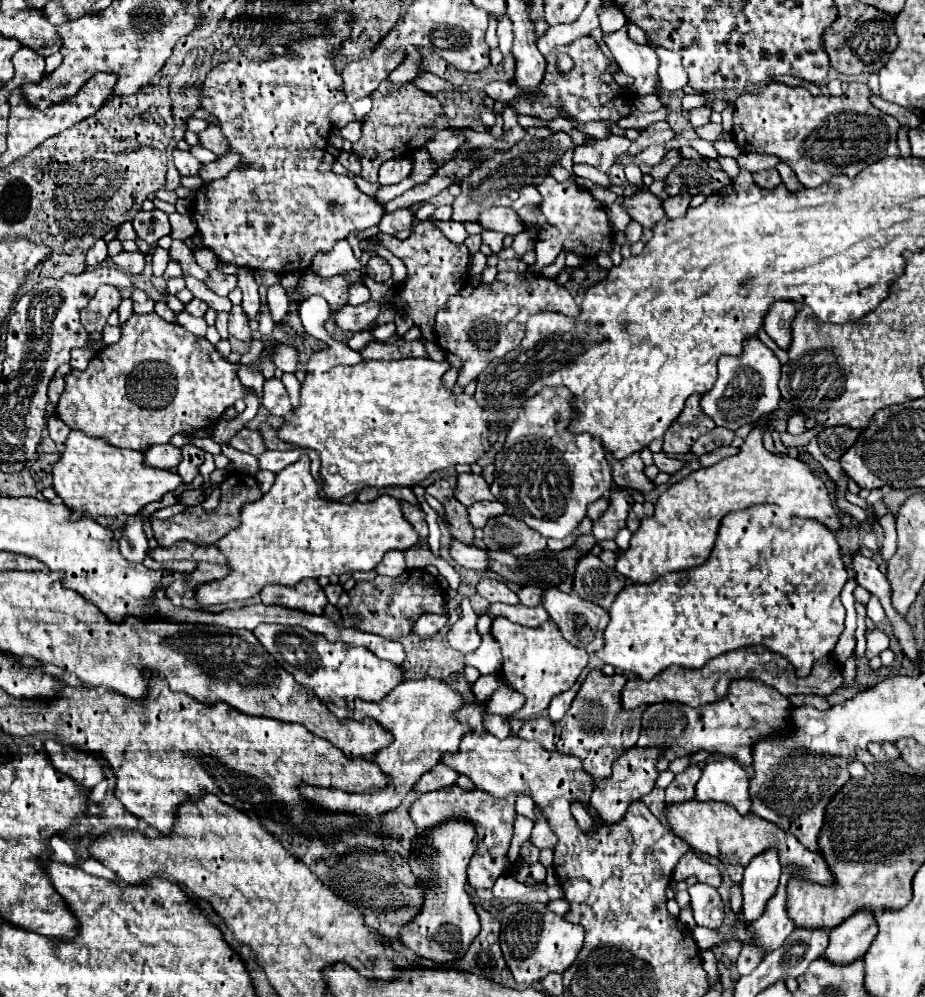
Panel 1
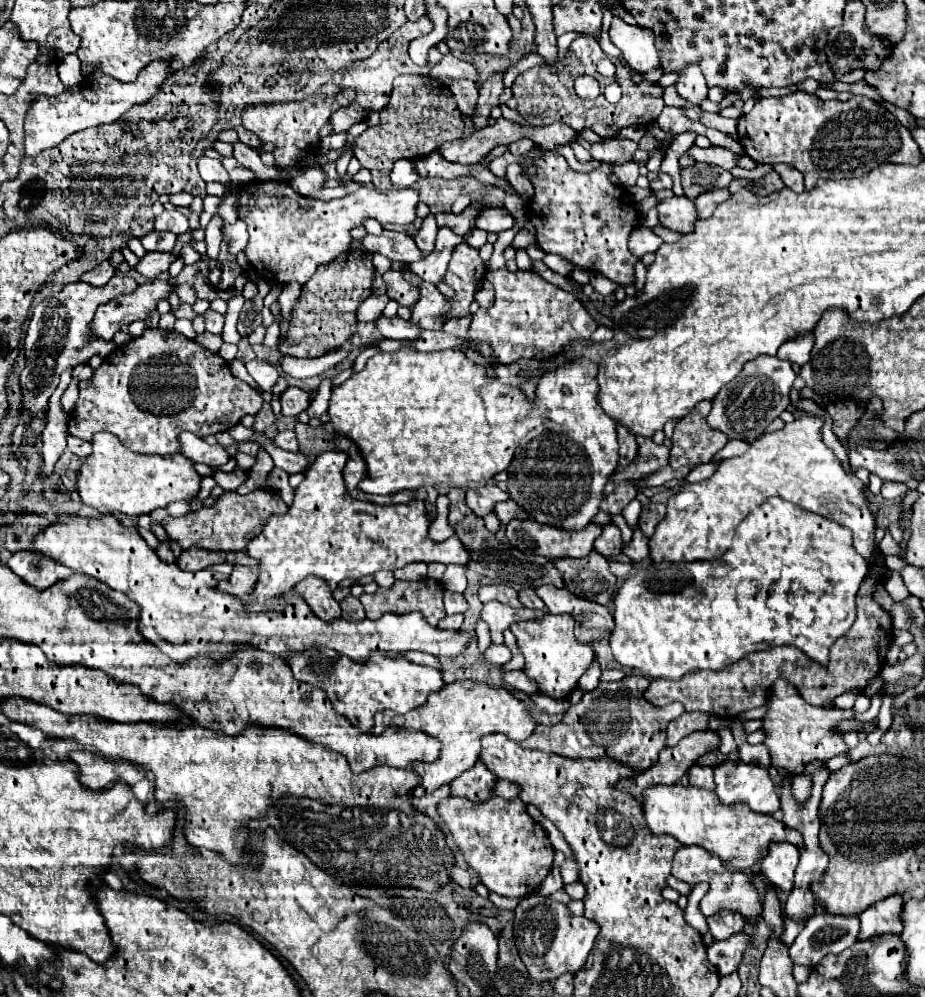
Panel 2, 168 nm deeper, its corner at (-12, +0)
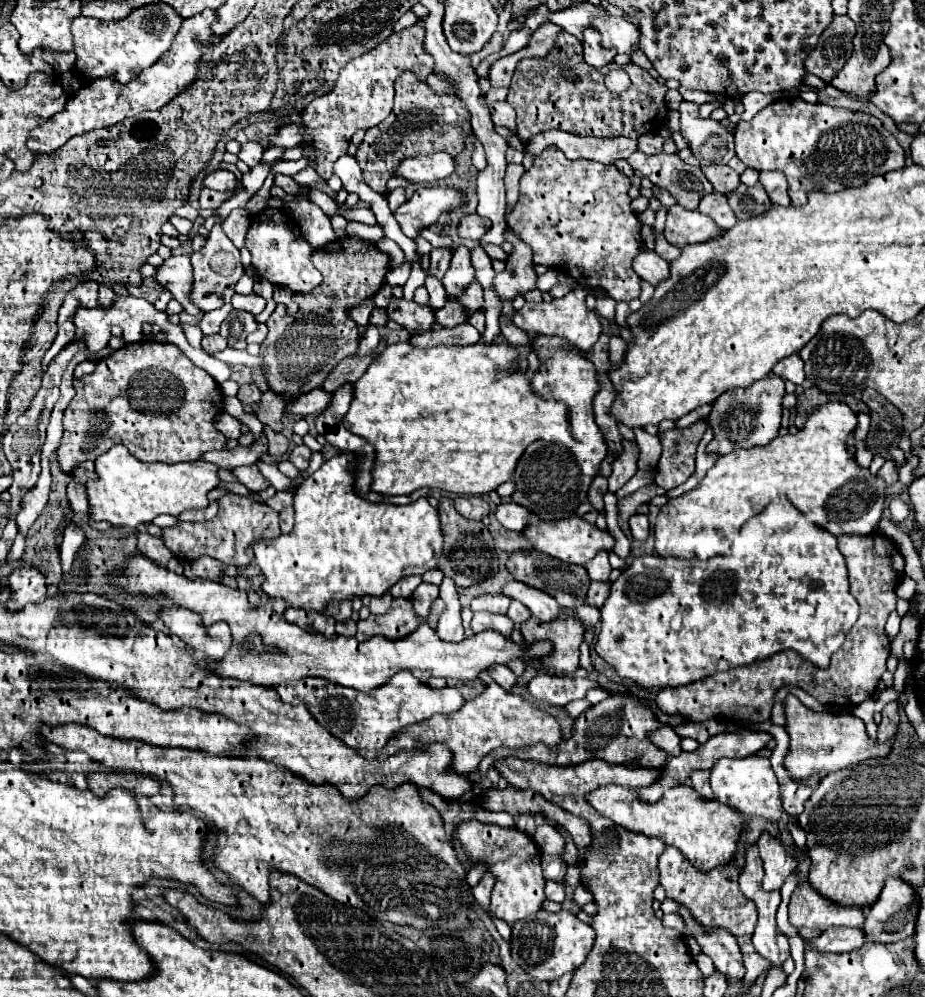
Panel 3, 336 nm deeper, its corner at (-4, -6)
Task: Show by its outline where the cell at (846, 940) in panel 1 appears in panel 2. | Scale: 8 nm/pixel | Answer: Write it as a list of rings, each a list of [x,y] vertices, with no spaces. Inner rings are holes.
[[[890,895],[884,901],[878,901],[872,905],[872,909],[866,909],[860,915],[860,939],[876,937],[876,935],[886,935],[886,933],[902,933],[902,909],[904,909],[904,899],[902,895]]]

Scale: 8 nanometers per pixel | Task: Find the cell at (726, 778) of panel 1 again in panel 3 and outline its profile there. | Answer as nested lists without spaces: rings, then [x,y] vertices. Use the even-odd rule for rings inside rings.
[[[758,755],[741,759],[720,759],[710,771],[710,785],[715,799],[720,803],[736,807],[746,817],[764,817],[768,821],[778,821],[782,817],[778,779],[770,767],[770,761]]]

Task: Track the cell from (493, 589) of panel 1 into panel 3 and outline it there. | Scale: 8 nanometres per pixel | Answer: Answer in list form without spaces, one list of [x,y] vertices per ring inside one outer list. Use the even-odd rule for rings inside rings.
[[[478,595],[472,599],[472,611],[490,611],[490,613],[506,613],[510,599],[506,595]]]

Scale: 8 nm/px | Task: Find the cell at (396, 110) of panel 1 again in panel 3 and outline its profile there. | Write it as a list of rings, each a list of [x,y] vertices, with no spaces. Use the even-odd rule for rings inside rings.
[[[410,73],[396,79],[394,85],[396,95],[392,113],[382,123],[366,131],[366,137],[356,151],[362,177],[366,185],[376,193],[384,193],[384,185],[404,159],[416,155],[430,155],[436,151],[446,151],[456,157],[462,151],[464,137],[470,135],[468,109],[464,107],[464,103],[460,103],[460,99],[456,99],[456,95],[438,95],[424,81],[418,81]]]

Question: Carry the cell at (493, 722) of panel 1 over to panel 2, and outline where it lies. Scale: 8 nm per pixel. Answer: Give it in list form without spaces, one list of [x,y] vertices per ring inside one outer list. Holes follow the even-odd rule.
[[[458,681],[452,685],[446,685],[444,693],[438,693],[438,697],[430,697],[428,703],[424,703],[420,709],[414,709],[406,715],[396,713],[379,713],[374,718],[372,732],[380,735],[388,727],[412,728],[424,731],[442,743],[442,753],[436,763],[420,763],[412,765],[414,773],[420,775],[422,783],[414,789],[412,797],[422,797],[426,793],[436,791],[444,783],[450,783],[458,775],[462,775],[466,769],[474,767],[474,763],[480,759],[480,739],[490,733],[504,733],[508,739],[520,743],[522,739],[530,737],[536,729],[536,721],[532,719],[528,707],[524,701],[516,699],[506,687],[490,687],[486,683],[478,681]]]

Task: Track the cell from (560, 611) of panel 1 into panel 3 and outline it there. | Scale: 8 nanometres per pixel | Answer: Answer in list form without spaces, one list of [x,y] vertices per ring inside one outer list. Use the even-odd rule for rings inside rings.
[[[510,581],[510,583],[506,583],[502,593],[508,595],[510,599],[518,599],[520,603],[524,603],[532,611],[532,615],[536,615],[540,621],[546,621],[546,623],[560,615],[576,617],[576,613],[572,609],[560,607],[550,595],[544,595],[544,591],[536,591],[534,587],[528,587],[526,583]]]

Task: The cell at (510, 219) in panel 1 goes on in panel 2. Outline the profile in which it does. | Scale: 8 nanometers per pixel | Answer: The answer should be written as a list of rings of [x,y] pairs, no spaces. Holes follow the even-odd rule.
[[[504,207],[482,209],[476,219],[476,227],[490,233],[500,233],[504,229],[510,229],[512,225],[514,225],[514,217]]]

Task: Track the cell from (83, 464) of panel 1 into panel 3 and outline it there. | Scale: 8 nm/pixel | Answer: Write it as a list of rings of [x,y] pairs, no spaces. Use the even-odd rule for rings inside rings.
[[[112,445],[94,461],[94,465],[98,479],[90,479],[86,483],[90,505],[88,515],[94,521],[108,521],[116,527],[138,527],[142,523],[150,523],[162,513],[178,517],[188,509],[204,509],[208,505],[206,493],[220,481],[216,475],[218,469],[212,463],[144,463],[132,457],[122,445]]]

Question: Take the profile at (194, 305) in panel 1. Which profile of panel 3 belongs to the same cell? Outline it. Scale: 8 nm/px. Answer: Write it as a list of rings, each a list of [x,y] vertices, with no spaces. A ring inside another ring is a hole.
[[[216,333],[216,335],[206,335],[202,339],[202,347],[206,349],[206,353],[216,353],[216,351],[224,351],[228,347],[228,343]]]

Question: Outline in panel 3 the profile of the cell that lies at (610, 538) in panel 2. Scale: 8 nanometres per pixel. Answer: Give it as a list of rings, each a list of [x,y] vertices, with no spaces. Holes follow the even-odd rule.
[[[600,551],[600,555],[596,555],[588,565],[586,565],[586,571],[590,575],[590,579],[598,579],[598,581],[606,581],[610,577],[610,561],[608,561],[608,553],[606,551]]]

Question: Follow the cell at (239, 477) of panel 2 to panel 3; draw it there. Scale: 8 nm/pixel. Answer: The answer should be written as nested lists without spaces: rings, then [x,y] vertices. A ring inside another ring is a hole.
[[[256,465],[236,467],[236,469],[232,469],[232,473],[234,473],[234,477],[236,477],[242,485],[246,485],[250,491],[262,491],[262,489],[266,489],[266,487],[270,485],[270,483],[262,477],[262,473],[258,471]]]

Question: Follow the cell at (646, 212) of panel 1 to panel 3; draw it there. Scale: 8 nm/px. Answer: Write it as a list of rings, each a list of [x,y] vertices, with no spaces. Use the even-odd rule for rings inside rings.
[[[672,205],[668,209],[664,237],[672,245],[682,247],[688,243],[702,243],[706,239],[720,235],[720,231],[722,229],[700,211],[688,211],[680,205]]]

